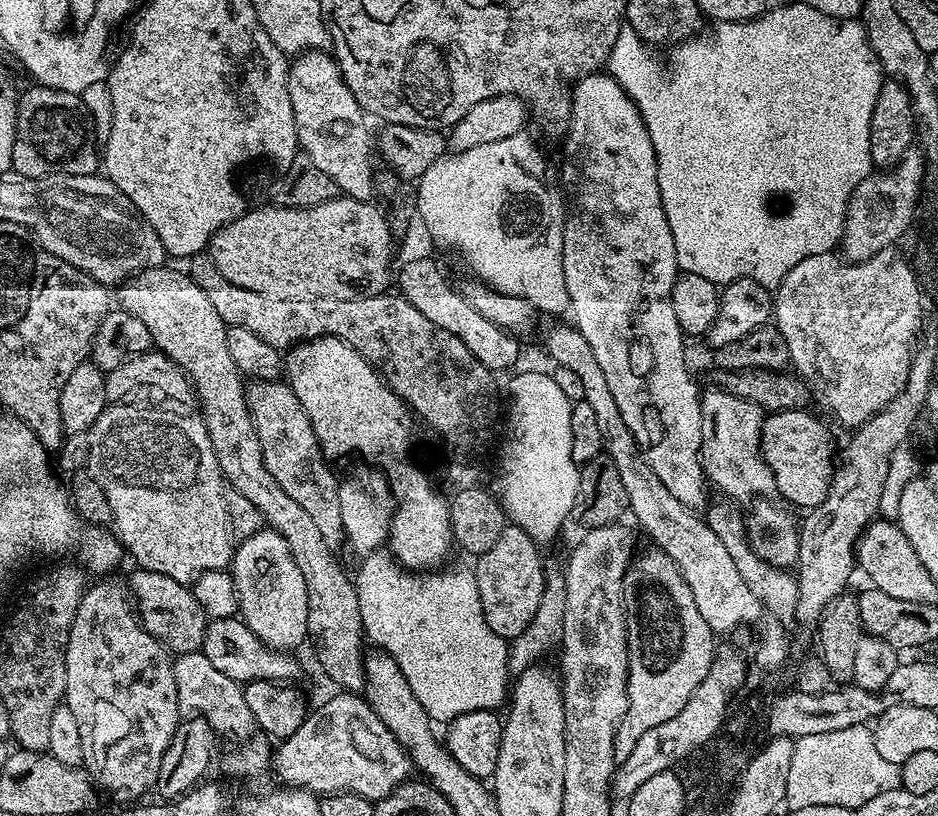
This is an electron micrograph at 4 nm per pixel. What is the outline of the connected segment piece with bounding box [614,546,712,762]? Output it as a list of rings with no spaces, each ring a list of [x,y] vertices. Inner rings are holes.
[[[652,546],[649,549],[649,552],[644,552],[641,556],[639,553],[633,559],[627,574],[624,575],[624,621],[628,631],[628,709],[622,722],[616,727],[614,758],[618,762],[630,758],[630,750],[634,750],[634,742],[638,742],[638,738],[642,734],[646,734],[646,730],[654,730],[654,726],[662,726],[662,722],[674,718],[674,714],[678,714],[678,710],[682,710],[686,706],[686,702],[690,702],[690,694],[694,694],[694,690],[698,690],[698,682],[702,682],[702,678],[706,678],[712,665],[712,661],[708,659],[708,648],[704,648],[704,644],[708,644],[708,636],[712,631],[710,626],[706,626],[706,618],[702,618],[702,614],[698,614],[698,606],[694,606],[694,594],[690,594],[690,586],[686,586],[686,578],[682,578],[678,566],[674,566],[671,558],[659,548]]]

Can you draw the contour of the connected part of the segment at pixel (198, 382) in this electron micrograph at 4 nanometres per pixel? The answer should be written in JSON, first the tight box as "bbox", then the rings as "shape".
{"bbox":[118,267,366,693],"shape":[[[168,267],[145,268],[131,280],[125,280],[118,288],[119,307],[138,318],[138,322],[150,330],[153,345],[188,376],[195,399],[200,399],[199,411],[227,487],[250,498],[250,502],[258,506],[265,525],[286,540],[286,546],[306,582],[307,639],[310,644],[312,640],[316,647],[316,660],[321,670],[334,683],[340,684],[336,686],[343,691],[363,693],[366,655],[363,644],[366,644],[366,637],[362,614],[358,610],[356,585],[336,561],[337,553],[326,546],[326,538],[322,538],[310,514],[306,514],[306,510],[302,510],[302,506],[298,506],[298,502],[294,502],[294,498],[274,482],[274,474],[270,474],[266,462],[262,462],[262,445],[258,442],[258,430],[254,430],[248,409],[246,380],[240,375],[238,366],[234,366],[234,358],[230,358],[230,350],[226,347],[229,325],[218,318],[218,310],[214,310],[202,289],[194,286],[187,271],[175,272]]]}

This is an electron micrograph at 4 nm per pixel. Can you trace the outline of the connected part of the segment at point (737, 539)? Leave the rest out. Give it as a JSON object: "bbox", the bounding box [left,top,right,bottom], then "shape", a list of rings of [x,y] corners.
{"bbox":[706,498,798,626],"shape":[[[720,498],[717,504],[711,504],[709,503],[706,508],[706,519],[710,530],[714,530],[714,534],[718,534],[722,546],[726,546],[730,558],[734,558],[734,566],[738,566],[738,574],[742,574],[746,586],[750,586],[750,594],[754,594],[761,609],[767,615],[769,612],[772,615],[769,617],[775,623],[781,626],[795,625],[797,623],[796,607],[798,606],[798,586],[795,575],[783,568],[775,568],[769,560],[761,560],[757,552],[752,549],[752,543],[748,540],[745,517],[736,509],[739,507],[735,503]]]}

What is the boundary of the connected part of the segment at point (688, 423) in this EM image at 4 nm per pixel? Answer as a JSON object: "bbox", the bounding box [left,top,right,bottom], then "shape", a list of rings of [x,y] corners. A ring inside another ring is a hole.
{"bbox":[562,70,709,510],"shape":[[[601,70],[582,78],[572,89],[572,119],[566,125],[568,137],[564,140],[564,180],[568,183],[568,192],[572,195],[570,211],[564,217],[564,237],[562,238],[562,274],[566,274],[566,290],[570,294],[571,319],[574,327],[590,342],[590,350],[594,350],[594,358],[598,358],[598,366],[602,366],[602,374],[606,374],[606,383],[610,385],[610,394],[614,394],[614,402],[618,402],[618,411],[622,413],[622,422],[634,434],[636,444],[644,456],[644,461],[662,478],[662,486],[693,510],[705,507],[709,499],[709,485],[702,466],[700,465],[700,443],[702,442],[702,414],[700,413],[701,389],[696,389],[688,368],[684,365],[684,343],[686,337],[678,326],[678,318],[674,318],[674,302],[672,301],[672,287],[676,285],[678,269],[676,269],[676,248],[678,242],[670,230],[670,222],[666,222],[666,210],[662,206],[662,194],[658,190],[658,162],[656,151],[650,142],[650,134],[646,130],[644,120],[635,102],[626,94],[615,78]]]}

